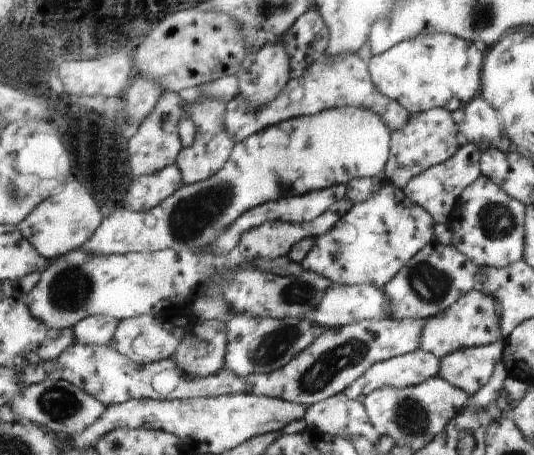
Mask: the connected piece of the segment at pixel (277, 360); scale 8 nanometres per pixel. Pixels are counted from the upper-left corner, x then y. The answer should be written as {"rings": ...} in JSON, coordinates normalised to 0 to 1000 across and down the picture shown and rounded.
{"rings":[[[474,695],[436,697],[423,710],[423,785],[418,787],[433,820],[449,831],[496,822],[526,811],[581,763],[614,719],[596,716],[575,699],[502,699]]]}

